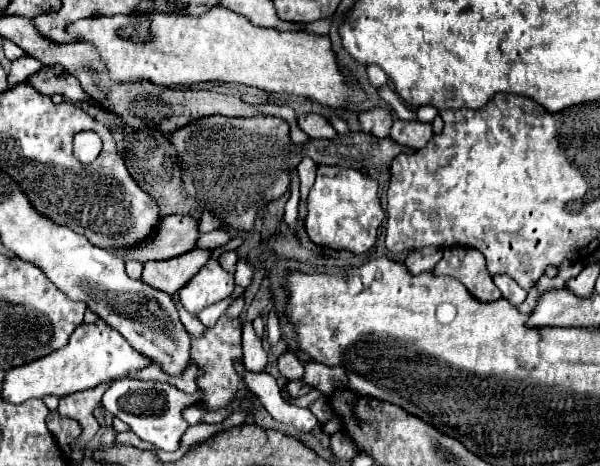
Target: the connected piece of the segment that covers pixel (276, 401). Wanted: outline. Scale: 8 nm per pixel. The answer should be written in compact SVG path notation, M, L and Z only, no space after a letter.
M237 362L237 372L243 374L243 378L245 378L249 390L255 394L257 402L259 402L277 422L295 426L297 430L303 430L303 432L309 432L309 430L313 430L313 428L317 426L317 418L311 414L311 410L293 406L293 404L287 404L287 402L281 398L281 388L279 388L277 380L275 380L271 374L267 374L267 372L261 372L261 374L247 372L241 362Z

